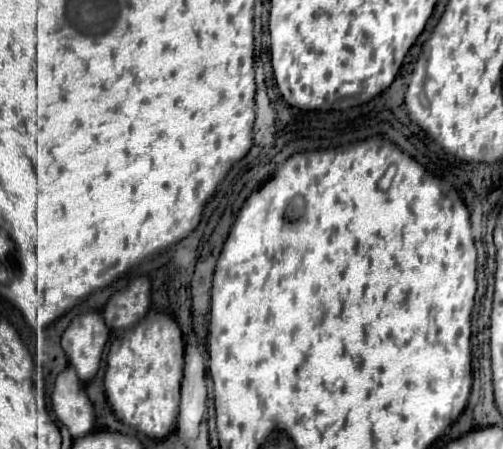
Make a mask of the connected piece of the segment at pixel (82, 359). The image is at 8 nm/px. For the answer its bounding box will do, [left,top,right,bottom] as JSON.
[61,312,109,382]

